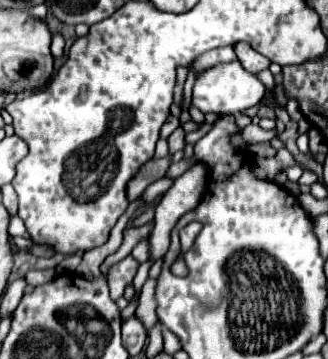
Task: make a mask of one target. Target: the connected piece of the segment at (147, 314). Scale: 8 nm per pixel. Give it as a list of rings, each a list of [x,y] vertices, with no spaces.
[[[148,279],[140,293],[140,305],[136,309],[136,315],[142,319],[146,329],[150,329],[156,323],[156,279]]]

